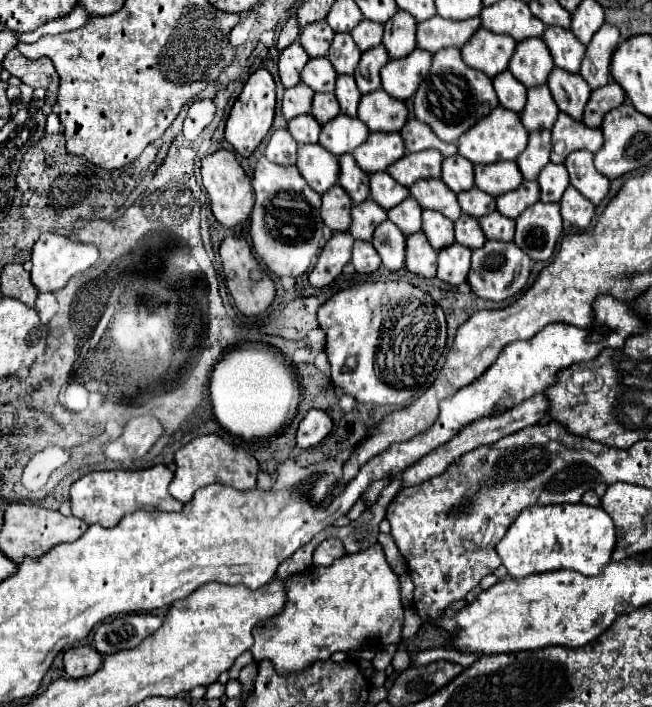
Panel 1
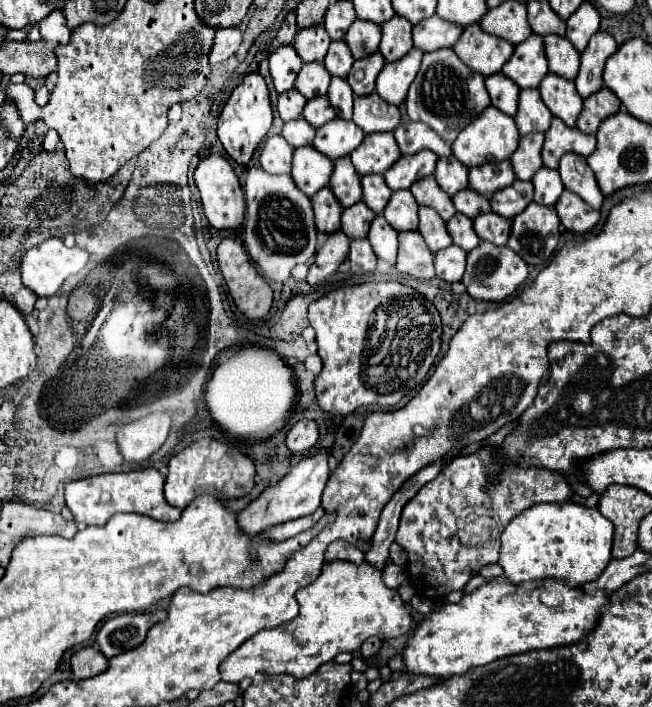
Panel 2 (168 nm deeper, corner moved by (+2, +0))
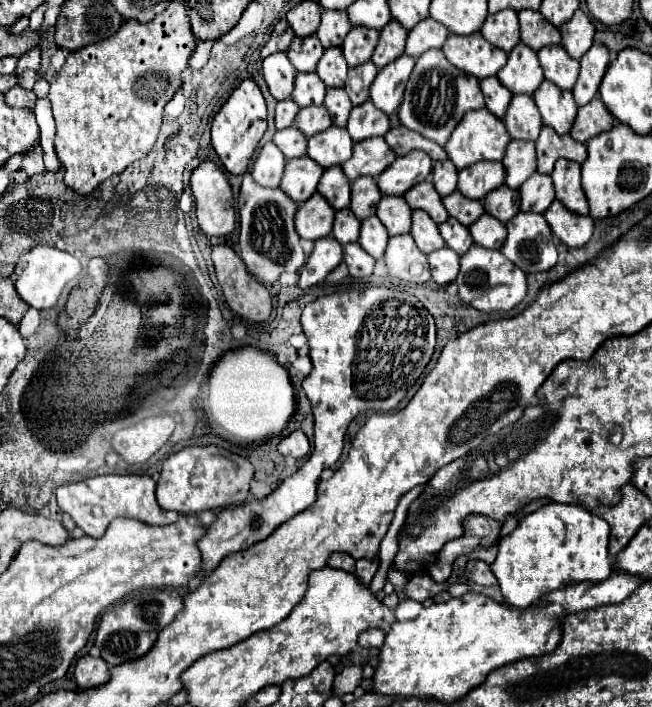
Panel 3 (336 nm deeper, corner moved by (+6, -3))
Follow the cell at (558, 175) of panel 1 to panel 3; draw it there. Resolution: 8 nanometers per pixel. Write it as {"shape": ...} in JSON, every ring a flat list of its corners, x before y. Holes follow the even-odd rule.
{"shape":[[534,173,520,189,520,211,544,213,554,201,554,185,550,175]]}

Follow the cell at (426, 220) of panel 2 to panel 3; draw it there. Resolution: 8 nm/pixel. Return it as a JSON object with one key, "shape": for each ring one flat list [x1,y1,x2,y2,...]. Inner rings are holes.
{"shape":[[420,211,412,213,410,235,414,237,418,249,426,255,440,249,440,247,444,247,444,239,440,237,438,225,428,217,428,213,420,213]]}

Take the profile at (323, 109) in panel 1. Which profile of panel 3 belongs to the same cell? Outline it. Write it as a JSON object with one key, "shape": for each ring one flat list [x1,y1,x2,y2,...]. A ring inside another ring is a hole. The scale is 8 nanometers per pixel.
{"shape":[[304,107,294,119,294,127,300,129,306,137,312,137,332,125,332,119,324,107]]}

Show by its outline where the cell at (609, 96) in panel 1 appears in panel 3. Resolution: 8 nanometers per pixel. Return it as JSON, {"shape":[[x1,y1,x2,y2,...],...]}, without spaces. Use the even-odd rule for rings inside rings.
{"shape":[[596,97,588,105,582,105,578,109,578,115,576,115,576,121,572,125,570,137,580,141,580,143,586,143,586,141,590,141,592,137,596,137,600,133,610,131,614,127,614,123,616,121,614,121,612,113]]}

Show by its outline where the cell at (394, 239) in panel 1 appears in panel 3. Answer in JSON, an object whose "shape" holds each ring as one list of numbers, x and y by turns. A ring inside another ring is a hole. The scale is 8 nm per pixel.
{"shape":[[376,215,362,221,358,243,372,257,376,259,384,257,384,249,388,245,388,231,384,229,384,225,380,225,380,221,376,221]]}

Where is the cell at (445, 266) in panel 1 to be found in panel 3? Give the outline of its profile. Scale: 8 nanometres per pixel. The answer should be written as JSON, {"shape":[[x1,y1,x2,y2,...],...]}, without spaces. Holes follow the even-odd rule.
{"shape":[[442,247,434,253,428,255,428,263,430,263,430,271,432,271,432,279,438,285,448,285,456,279,458,269,460,269,460,257,456,251,452,251,450,247]]}

